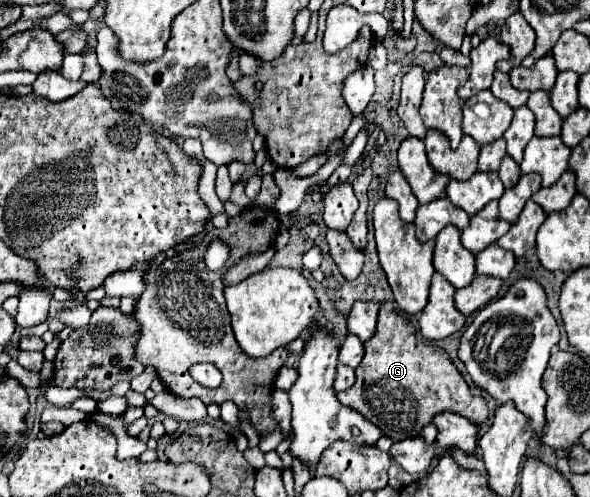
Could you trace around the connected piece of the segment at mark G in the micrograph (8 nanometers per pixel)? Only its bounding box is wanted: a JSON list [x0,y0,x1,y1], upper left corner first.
[338,302,488,442]

